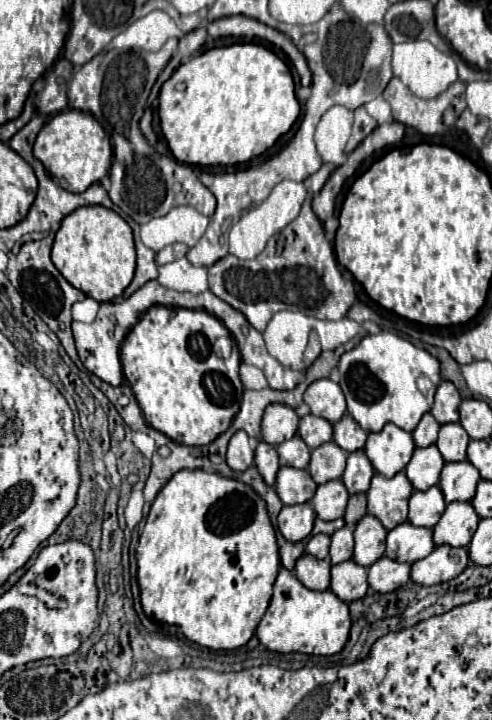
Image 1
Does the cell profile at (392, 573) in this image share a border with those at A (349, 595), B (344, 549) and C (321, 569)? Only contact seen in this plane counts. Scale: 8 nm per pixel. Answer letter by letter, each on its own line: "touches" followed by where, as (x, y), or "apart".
A: touches (366, 579)
B: apart
C: apart

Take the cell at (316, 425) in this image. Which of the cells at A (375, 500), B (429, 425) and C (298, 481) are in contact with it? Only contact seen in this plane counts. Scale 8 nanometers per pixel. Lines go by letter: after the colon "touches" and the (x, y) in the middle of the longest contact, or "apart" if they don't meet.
A: apart
B: apart
C: apart

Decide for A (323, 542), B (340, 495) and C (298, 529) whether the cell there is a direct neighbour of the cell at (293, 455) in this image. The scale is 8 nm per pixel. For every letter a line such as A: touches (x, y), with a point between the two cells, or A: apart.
A: apart
B: apart
C: apart

